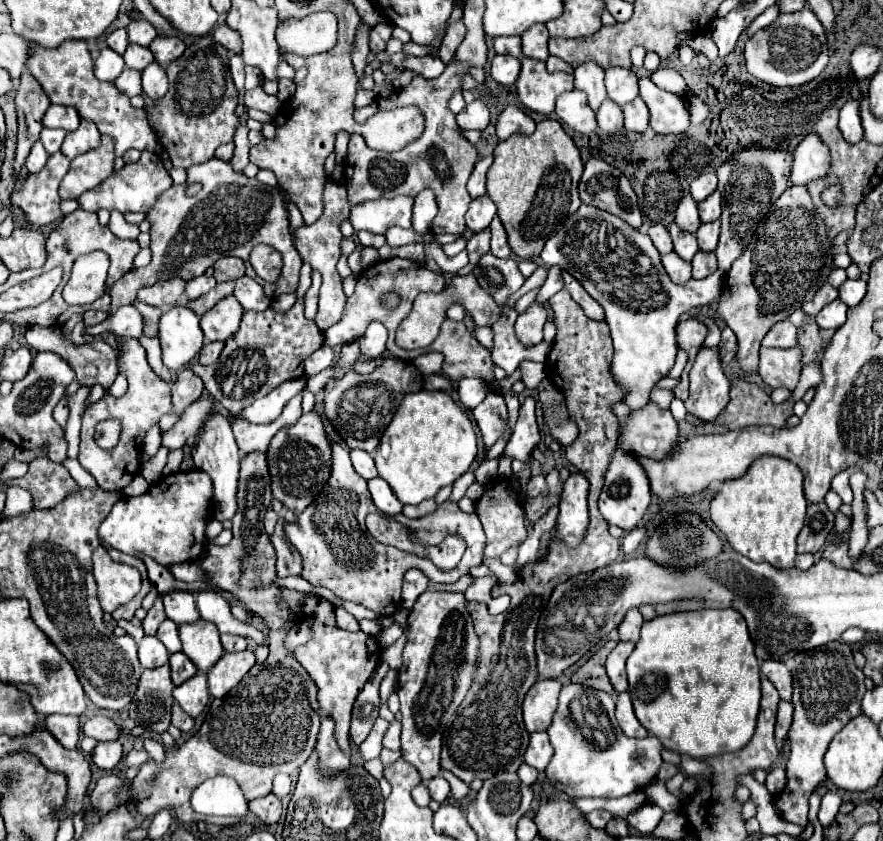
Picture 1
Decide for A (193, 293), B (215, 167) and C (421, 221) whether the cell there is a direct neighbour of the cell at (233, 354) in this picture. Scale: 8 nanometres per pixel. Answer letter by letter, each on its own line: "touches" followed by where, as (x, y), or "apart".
A: apart
B: touches (298, 276)
C: apart

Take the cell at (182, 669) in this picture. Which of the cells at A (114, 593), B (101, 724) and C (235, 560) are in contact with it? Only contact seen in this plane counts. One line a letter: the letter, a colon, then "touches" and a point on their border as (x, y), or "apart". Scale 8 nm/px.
A: apart
B: apart
C: apart

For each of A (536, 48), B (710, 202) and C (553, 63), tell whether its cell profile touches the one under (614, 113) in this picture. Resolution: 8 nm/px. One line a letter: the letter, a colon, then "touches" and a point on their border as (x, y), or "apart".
A: apart
B: apart
C: apart

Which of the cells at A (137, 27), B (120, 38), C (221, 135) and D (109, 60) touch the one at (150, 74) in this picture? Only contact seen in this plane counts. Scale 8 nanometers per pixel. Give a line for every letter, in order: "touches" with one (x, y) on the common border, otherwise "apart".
A: apart
B: apart
C: touches (168, 85)
D: apart

